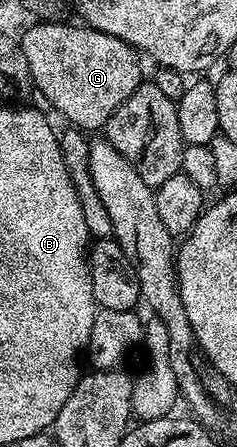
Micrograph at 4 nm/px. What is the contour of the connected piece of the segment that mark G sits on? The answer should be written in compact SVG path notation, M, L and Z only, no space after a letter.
M39 21L31 24L19 36L22 45L22 53L26 53L26 61L30 65L30 77L32 86L37 92L44 94L44 99L60 115L68 118L71 126L80 128L85 133L99 132L108 119L134 93L134 89L142 82L140 76L140 59L135 47L131 47L126 41L114 37L110 33L95 31L93 27L79 25L75 27L71 21L62 23L42 23Z

